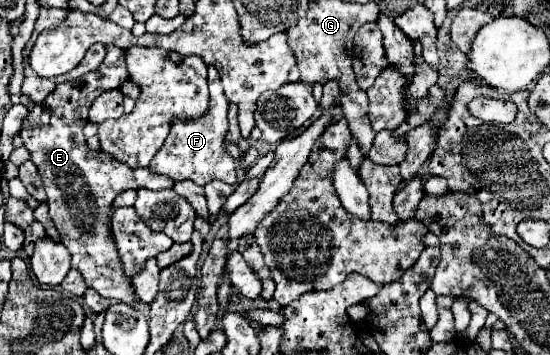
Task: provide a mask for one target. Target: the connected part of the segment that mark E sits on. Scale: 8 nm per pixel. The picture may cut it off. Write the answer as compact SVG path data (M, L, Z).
M108 45L108 53L96 71L56 85L56 89L42 103L34 105L22 123L20 135L42 177L50 217L60 233L60 241L72 255L72 267L78 269L88 287L96 289L102 297L136 305L136 293L132 291L130 279L124 277L124 269L110 233L112 203L116 195L126 189L146 187L152 191L162 191L172 189L174 181L170 177L156 175L150 169L130 169L128 165L112 159L108 153L90 151L82 135L92 101L106 89L118 89L126 79L128 71L124 65L124 51Z

